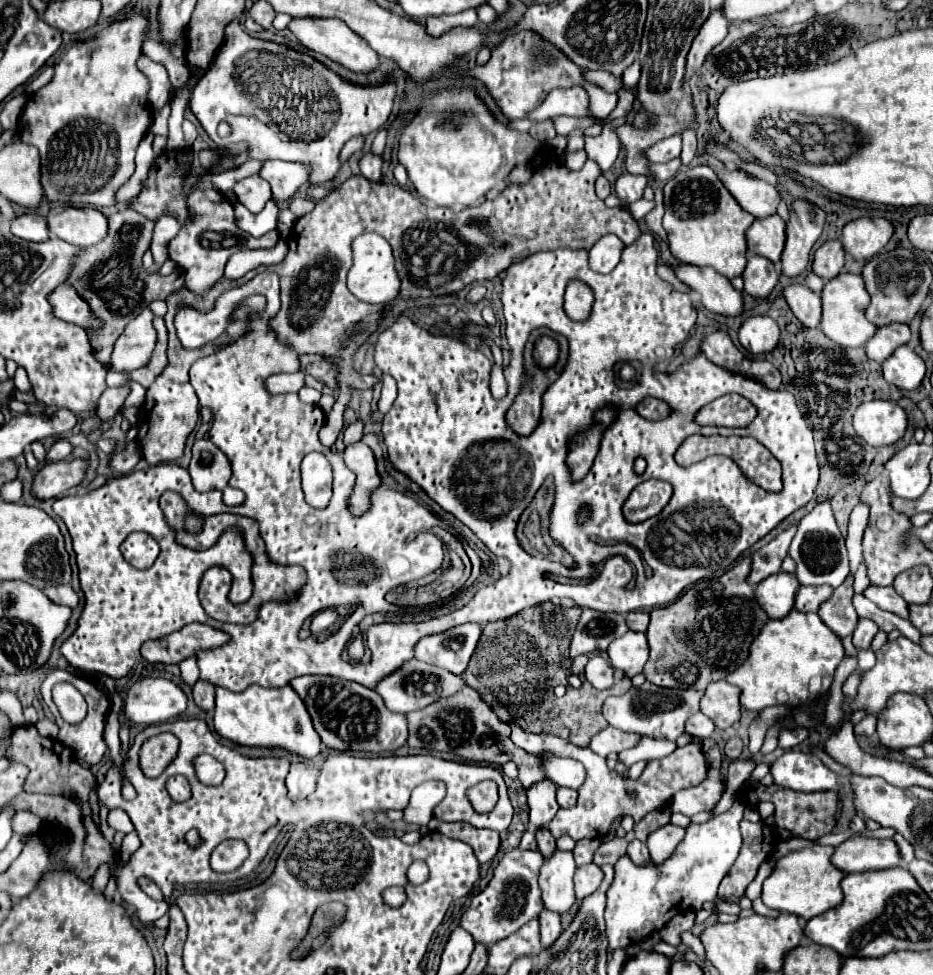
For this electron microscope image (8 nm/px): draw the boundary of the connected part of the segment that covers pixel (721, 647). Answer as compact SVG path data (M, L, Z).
M741 557L721 577L703 579L703 581L691 585L675 603L667 605L667 607L655 607L651 611L651 623L647 629L651 653L649 653L649 661L643 669L645 679L649 683L661 685L661 687L673 687L673 689L703 691L711 681L725 679L727 673L731 673L745 661L749 643L755 639L755 635L767 621L765 611L761 611L753 599L753 587L745 583L749 567L751 567L751 559Z

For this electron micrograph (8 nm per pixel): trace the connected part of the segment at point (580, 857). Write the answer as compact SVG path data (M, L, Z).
M581 839L581 841L577 841L575 843L575 849L573 849L575 863L577 865L591 863L593 861L593 853L599 847L599 843L601 843L601 839Z

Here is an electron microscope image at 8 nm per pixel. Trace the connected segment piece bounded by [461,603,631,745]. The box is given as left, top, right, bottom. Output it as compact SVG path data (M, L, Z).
M545 603L545 607L529 607L509 619L487 623L461 679L481 693L501 721L515 723L531 733L555 733L575 745L589 745L591 737L607 727L607 721L601 715L603 701L609 695L623 695L629 691L631 679L623 671L615 671L611 689L595 689L585 679L585 665L597 653L587 653L573 659L573 673L581 677L583 685L579 689L567 685L567 693L561 699L553 695L553 683L563 685L561 663L569 657L569 641L579 615L579 607Z

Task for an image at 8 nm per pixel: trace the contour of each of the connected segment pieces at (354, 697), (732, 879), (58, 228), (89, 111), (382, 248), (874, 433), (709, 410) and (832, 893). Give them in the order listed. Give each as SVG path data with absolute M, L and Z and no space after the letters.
M303 675L291 681L291 687L305 701L313 725L325 747L337 751L367 751L393 753L407 741L405 715L393 713L383 705L383 699L363 685L337 677Z
M741 821L741 833L743 833L743 847L729 869L729 875L719 885L719 895L727 901L737 901L743 897L747 885L755 879L757 869L761 861L769 859L775 849L775 837L773 829L769 829L763 821L749 823Z
M57 207L47 215L51 237L63 239L75 247L91 247L107 235L107 219L97 209Z
M135 15L131 19L111 23L109 33L105 35L77 41L65 57L53 65L53 79L29 97L19 119L19 137L23 143L35 145L41 153L41 187L47 201L111 207L115 205L115 191L133 175L135 151L147 133L151 119L151 107L147 103L149 83L135 67L135 61L141 55L145 31L147 19Z
M365 233L353 239L351 249L353 249L353 265L347 275L349 291L361 301L377 303L377 305L385 305L387 301L393 301L395 297L399 297L401 279L395 271L395 257L393 257L393 249L389 247L387 239L375 233Z
M867 401L855 411L853 427L871 447L897 443L907 429L907 413L891 401Z
M729 393L715 399L697 411L697 425L723 425L723 427L747 427L757 417L757 407L743 395Z
M813 845L799 851L791 851L785 857L781 857L773 873L763 883L763 891L761 891L763 903L769 909L777 909L781 913L793 913L805 921L813 919L819 913L825 913L827 909L837 907L843 899L843 893L839 887L843 873L829 863L831 853L833 853L833 847Z

